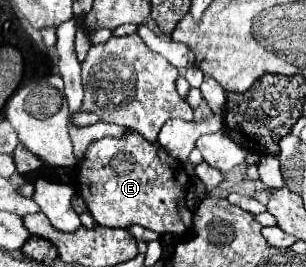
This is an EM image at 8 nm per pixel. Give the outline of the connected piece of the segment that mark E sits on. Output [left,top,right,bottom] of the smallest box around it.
[78,129,190,235]

